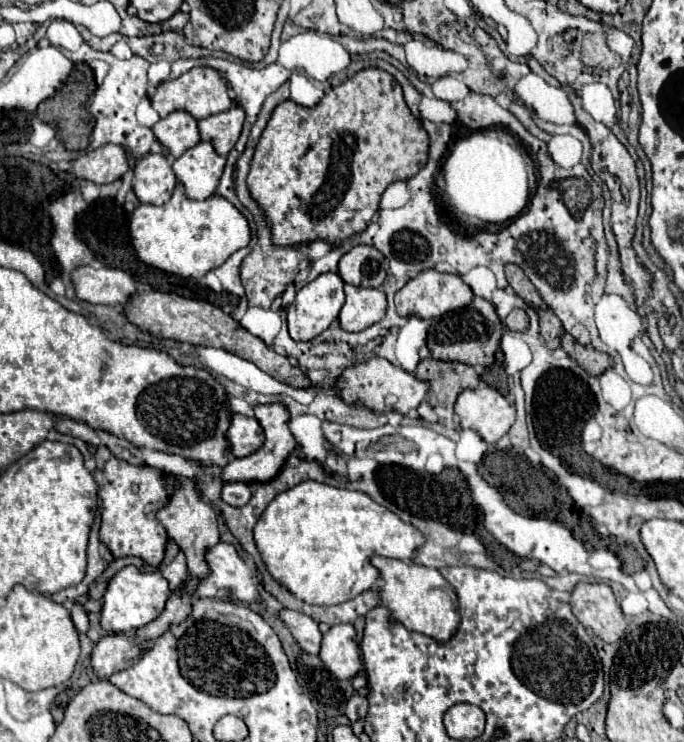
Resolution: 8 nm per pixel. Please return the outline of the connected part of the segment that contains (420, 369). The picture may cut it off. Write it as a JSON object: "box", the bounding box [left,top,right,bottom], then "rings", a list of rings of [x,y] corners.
{"box":[415,358,481,408],"rings":[[[425,358],[419,362],[415,376],[429,382],[429,404],[433,408],[453,408],[457,396],[465,388],[477,388],[481,384],[473,366],[459,362],[439,362]]]}

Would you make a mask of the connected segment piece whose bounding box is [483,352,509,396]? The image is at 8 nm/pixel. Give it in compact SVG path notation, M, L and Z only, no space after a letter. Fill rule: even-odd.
M497 352L495 362L493 362L489 368L485 368L483 374L489 378L489 380L485 380L487 386L499 390L503 396L509 394L509 388L507 388L507 374L505 374L505 368L503 368L503 354L501 354L501 352Z

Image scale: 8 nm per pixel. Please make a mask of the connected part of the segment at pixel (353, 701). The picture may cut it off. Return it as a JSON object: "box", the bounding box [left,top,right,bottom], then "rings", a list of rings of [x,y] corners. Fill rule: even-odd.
{"box":[345,694,367,722],"rings":[[[353,694],[347,702],[347,710],[345,710],[345,716],[349,718],[349,722],[357,722],[361,718],[365,718],[367,714],[367,698],[365,696],[359,696],[359,694]]]}

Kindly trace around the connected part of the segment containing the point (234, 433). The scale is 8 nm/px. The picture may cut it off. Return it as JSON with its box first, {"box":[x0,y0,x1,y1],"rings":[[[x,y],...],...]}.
{"box":[225,414,263,458],"rings":[[[235,414],[231,418],[229,430],[225,432],[225,438],[229,442],[231,456],[243,458],[247,454],[253,454],[263,444],[263,430],[255,418]]]}

